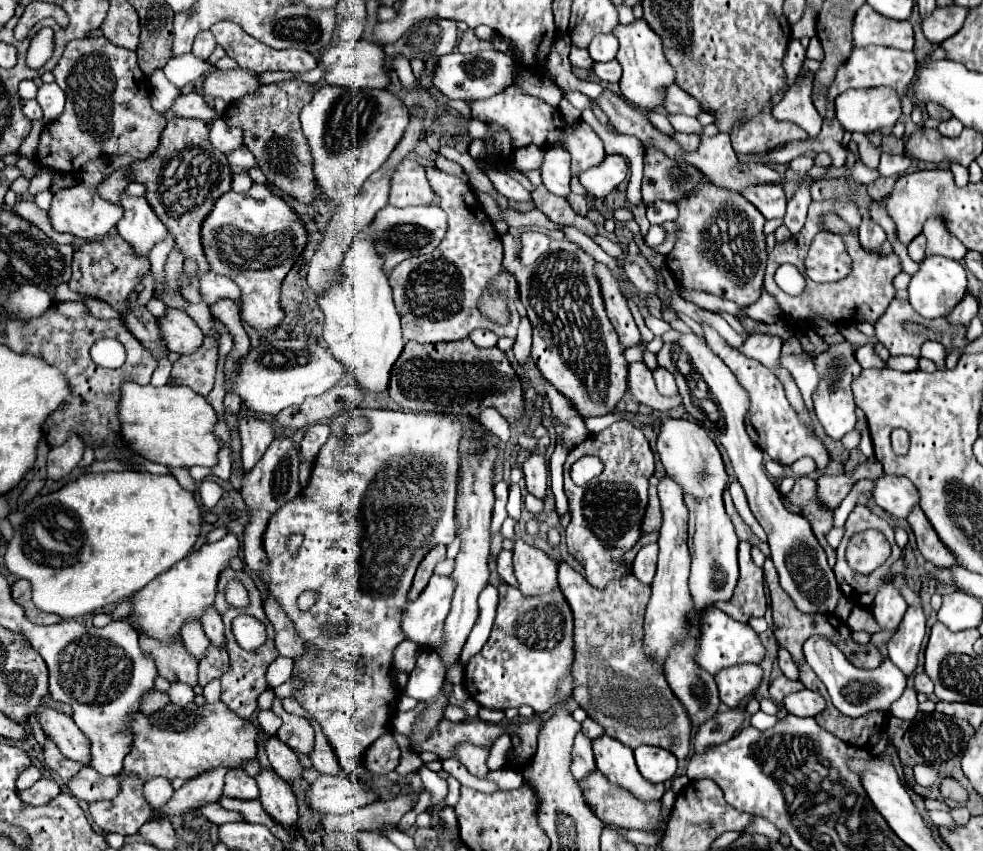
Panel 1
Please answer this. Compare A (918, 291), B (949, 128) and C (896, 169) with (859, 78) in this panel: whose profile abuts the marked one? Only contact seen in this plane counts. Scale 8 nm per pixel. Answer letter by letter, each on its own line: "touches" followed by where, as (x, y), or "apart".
A: apart
B: apart
C: apart

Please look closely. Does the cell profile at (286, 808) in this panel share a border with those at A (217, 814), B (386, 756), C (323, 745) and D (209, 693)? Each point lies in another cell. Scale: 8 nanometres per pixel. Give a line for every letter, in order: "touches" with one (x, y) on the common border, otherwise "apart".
A: apart
B: apart
C: apart
D: apart

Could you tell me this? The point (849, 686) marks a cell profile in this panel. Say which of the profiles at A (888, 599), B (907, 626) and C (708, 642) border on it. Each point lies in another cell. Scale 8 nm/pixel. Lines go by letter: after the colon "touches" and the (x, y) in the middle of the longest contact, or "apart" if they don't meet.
A: apart
B: touches (896, 665)
C: apart

